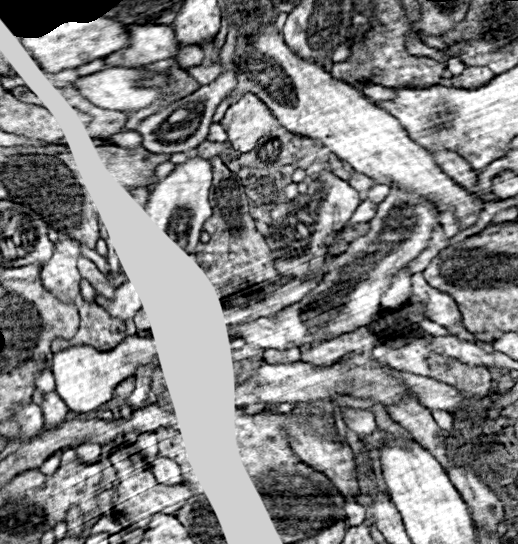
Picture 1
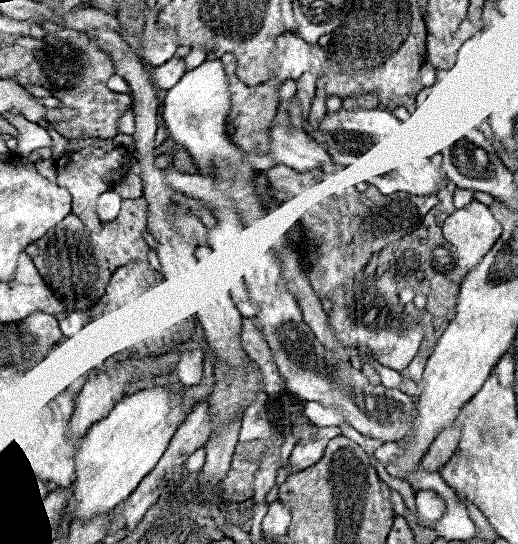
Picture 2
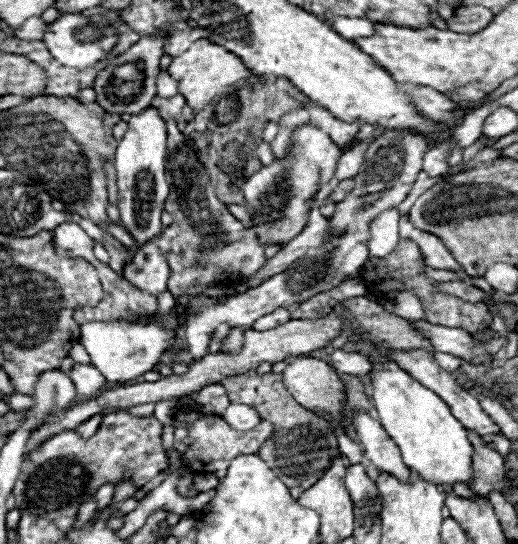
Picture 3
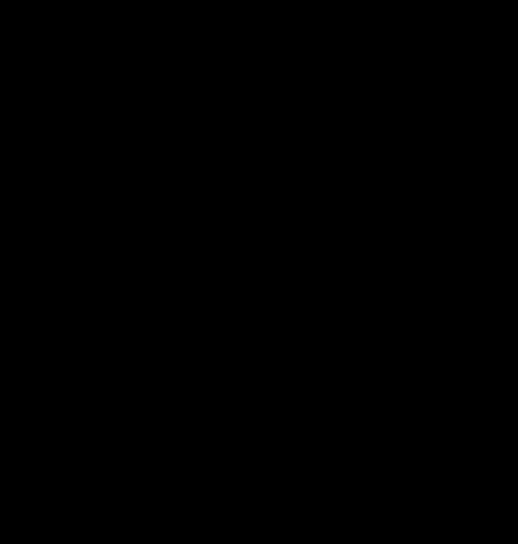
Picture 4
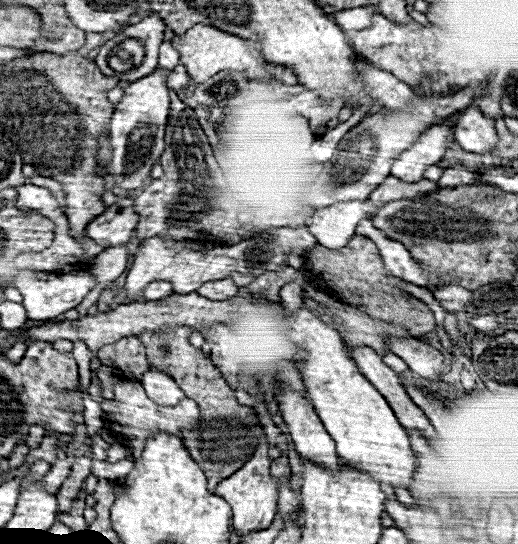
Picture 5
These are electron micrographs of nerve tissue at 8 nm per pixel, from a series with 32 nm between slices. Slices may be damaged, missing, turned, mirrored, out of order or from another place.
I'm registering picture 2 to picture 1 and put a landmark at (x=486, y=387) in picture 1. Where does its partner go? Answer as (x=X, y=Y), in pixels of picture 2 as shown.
(x=230, y=499)

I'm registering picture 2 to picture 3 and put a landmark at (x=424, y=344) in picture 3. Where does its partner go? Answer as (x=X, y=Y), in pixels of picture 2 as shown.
(x=213, y=438)

